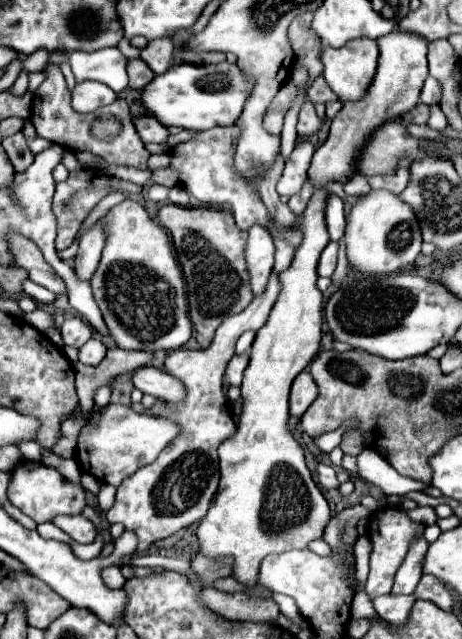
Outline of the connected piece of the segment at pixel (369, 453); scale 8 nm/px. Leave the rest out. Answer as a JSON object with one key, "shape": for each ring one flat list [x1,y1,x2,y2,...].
{"shape":[[366,448,358,454,358,472,364,480,376,484,384,494,392,496,404,496,406,492,412,490,420,490,424,492,426,488,430,488,430,484,426,482,418,482,414,478,406,478,402,474,398,474,378,452]]}

